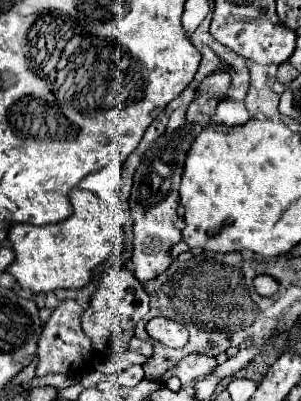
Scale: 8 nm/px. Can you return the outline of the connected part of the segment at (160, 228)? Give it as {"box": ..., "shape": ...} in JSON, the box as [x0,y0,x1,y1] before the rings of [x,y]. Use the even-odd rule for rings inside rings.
{"box":[130,125,194,283],"shape":[[[180,125],[174,131],[166,131],[154,139],[152,147],[142,155],[142,161],[134,173],[134,185],[130,195],[130,211],[134,217],[134,253],[132,267],[140,283],[158,277],[166,267],[170,267],[172,247],[180,241],[178,221],[178,187],[184,173],[184,161],[192,145],[194,129]]]}

